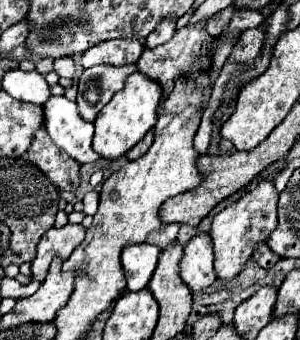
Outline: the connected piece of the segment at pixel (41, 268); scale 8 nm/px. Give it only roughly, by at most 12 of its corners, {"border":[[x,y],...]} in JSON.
{"border":[[81,224],[51,228],[37,244],[33,278],[47,276],[53,256],[69,258],[83,242]]}

